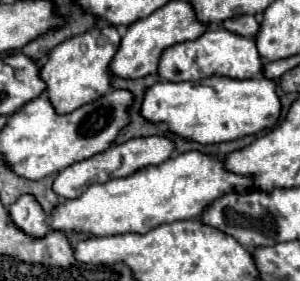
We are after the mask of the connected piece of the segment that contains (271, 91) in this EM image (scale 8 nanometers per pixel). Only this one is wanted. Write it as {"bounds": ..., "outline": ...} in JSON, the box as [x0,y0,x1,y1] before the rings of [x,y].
{"bounds":[140,75,282,145],"outline":[[[220,75],[186,83],[170,83],[162,79],[146,91],[140,113],[150,121],[166,123],[172,133],[204,145],[234,141],[244,135],[256,135],[278,123],[282,103],[276,87],[278,83],[264,75],[242,81]]]}

